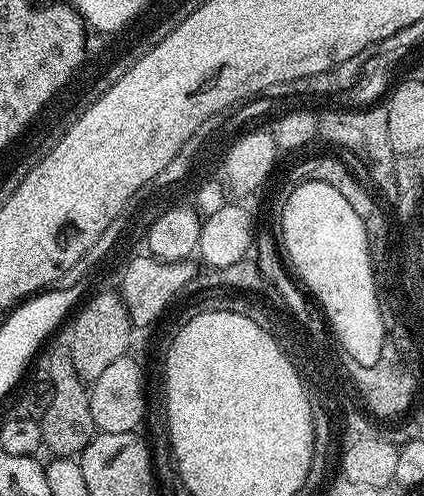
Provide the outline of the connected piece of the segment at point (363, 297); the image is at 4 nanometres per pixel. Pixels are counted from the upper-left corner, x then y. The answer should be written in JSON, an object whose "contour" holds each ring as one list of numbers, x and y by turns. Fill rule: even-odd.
{"contour":[[309,184,304,190,287,192,285,199,280,223,287,259,297,278,313,299,324,302,326,316,331,316,334,332,340,334,347,357,357,366,374,364,374,360,382,356,384,328,382,314,376,314,376,298,372,298,372,278,368,278,368,258,364,258,364,230,360,230,356,214,348,210,348,201,340,198,340,190,328,190,328,186,322,184]]}

